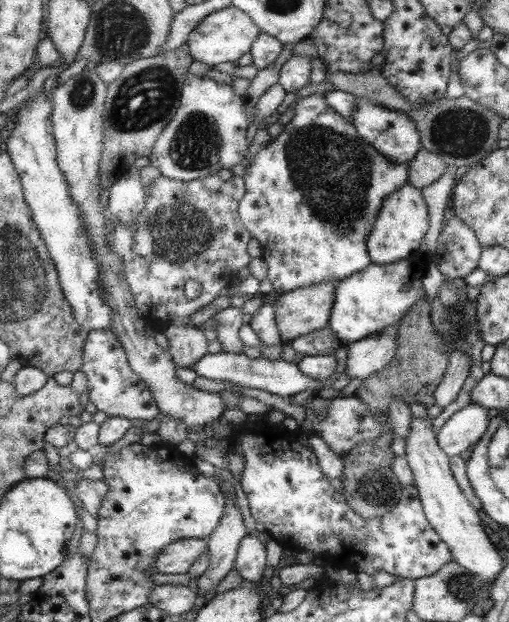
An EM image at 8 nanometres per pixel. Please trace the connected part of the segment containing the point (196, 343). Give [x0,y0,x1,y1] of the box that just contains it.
[164,325,208,368]

